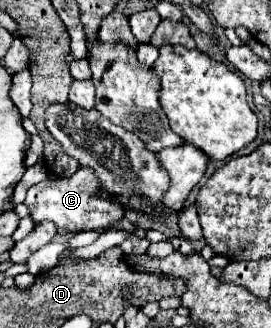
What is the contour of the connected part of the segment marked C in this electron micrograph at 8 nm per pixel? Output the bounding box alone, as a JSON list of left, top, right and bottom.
[24,168,124,232]

